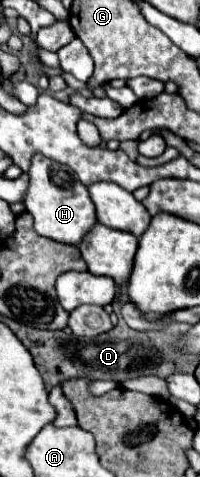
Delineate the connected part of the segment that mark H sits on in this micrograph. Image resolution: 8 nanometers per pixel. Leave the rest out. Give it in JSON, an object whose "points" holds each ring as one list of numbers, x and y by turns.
{"points":[[42,154,32,156,32,164,28,170,28,190,24,194,26,212,34,218,34,230,50,240,58,240,64,244,78,244,80,238,96,224,94,202,88,194,88,188,76,178,68,166,54,162]]}

